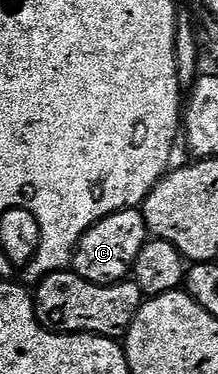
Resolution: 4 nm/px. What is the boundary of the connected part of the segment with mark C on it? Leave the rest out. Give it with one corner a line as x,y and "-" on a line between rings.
128,209
107,215
92,225
79,238
69,267
76,275
85,277
85,281
94,283
121,283
134,272
137,253
146,245
149,238
147,223
142,210

